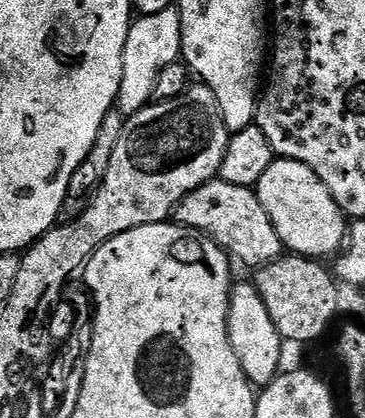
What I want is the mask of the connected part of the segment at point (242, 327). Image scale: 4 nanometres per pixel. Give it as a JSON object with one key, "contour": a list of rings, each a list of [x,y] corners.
{"contour":[[[237,280],[232,286],[228,304],[228,334],[230,347],[234,347],[234,355],[238,355],[238,363],[242,363],[248,382],[253,387],[270,384],[281,372],[280,360],[284,357],[286,342],[278,327],[274,327],[274,319],[270,319],[270,311],[266,311],[266,303],[262,303],[262,295],[258,295],[251,280]]]}

